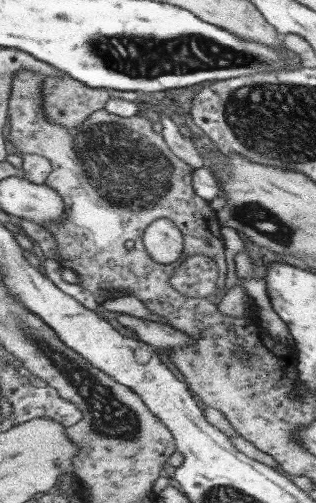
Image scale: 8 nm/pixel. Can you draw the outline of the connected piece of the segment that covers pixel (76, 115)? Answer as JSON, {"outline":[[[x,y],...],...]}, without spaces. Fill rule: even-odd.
{"outline":[[[69,73],[45,76],[43,93],[47,119],[65,129],[81,127],[91,115],[105,110],[110,100],[107,88],[92,88]]]}

